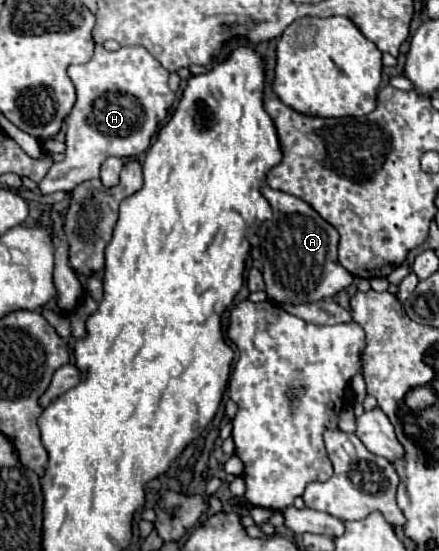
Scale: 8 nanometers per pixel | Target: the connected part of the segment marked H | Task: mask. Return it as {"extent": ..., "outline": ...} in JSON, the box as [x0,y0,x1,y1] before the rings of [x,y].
{"extent":[40,45,176,195],"outline":[[[96,45],[94,55],[88,63],[68,67],[68,77],[76,87],[78,99],[74,103],[74,109],[66,117],[68,133],[64,159],[60,163],[54,163],[40,183],[40,191],[44,195],[56,191],[72,191],[82,181],[96,179],[100,175],[100,165],[106,157],[114,155],[120,159],[128,159],[146,151],[152,141],[152,135],[168,117],[168,111],[176,99],[176,95],[168,87],[168,71],[144,47],[120,47],[118,51],[106,51],[102,45]]]}

